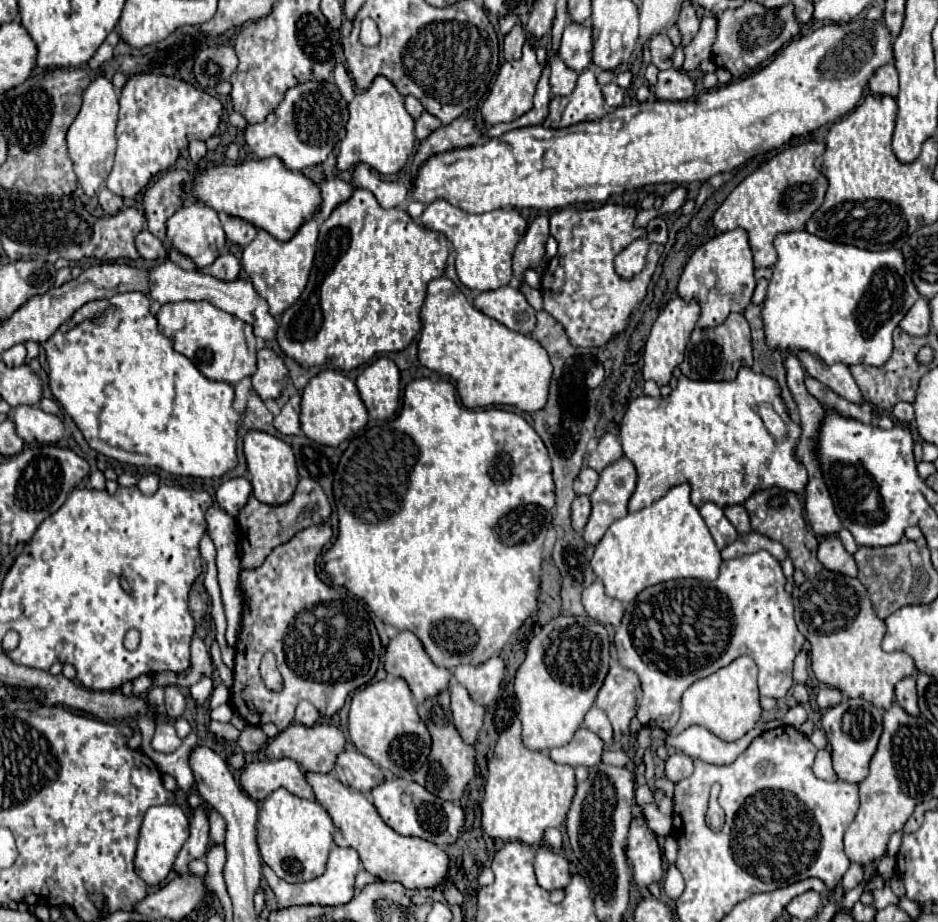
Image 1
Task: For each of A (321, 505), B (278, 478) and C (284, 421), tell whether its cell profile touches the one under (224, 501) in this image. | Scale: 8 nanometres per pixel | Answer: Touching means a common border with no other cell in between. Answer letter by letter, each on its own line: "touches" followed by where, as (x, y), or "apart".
A: touches (245, 504)
B: touches (251, 485)
C: apart

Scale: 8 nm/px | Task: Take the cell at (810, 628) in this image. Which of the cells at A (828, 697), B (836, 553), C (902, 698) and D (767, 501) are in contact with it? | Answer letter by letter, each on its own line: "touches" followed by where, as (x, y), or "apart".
A: touches (833, 687)
B: touches (838, 572)
C: touches (898, 683)
D: touches (815, 574)

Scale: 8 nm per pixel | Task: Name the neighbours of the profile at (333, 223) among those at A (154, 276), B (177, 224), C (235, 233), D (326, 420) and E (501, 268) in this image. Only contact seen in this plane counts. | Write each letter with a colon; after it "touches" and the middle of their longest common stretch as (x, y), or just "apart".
A: touches (276, 328)
B: apart
C: apart
D: touches (336, 369)
E: touches (436, 231)

